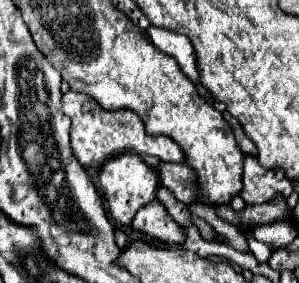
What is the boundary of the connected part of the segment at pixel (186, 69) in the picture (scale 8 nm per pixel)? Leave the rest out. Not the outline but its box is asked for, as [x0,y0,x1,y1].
[147,25,201,85]

